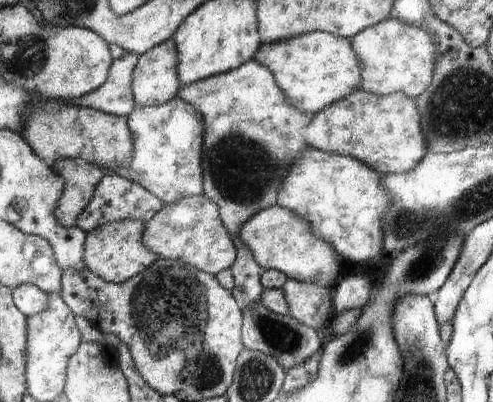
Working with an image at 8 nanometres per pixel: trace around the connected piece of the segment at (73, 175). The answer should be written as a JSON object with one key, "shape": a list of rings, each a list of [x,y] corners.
{"shape":[[[78,158],[57,160],[51,168],[65,180],[65,190],[58,203],[57,219],[66,227],[74,227],[78,216],[92,202],[97,184],[108,174],[98,164]]]}

